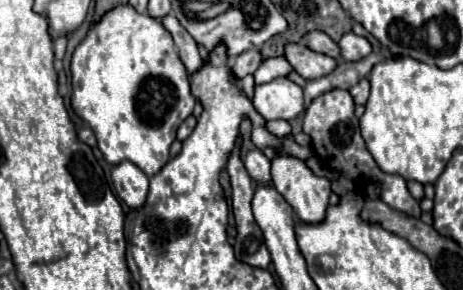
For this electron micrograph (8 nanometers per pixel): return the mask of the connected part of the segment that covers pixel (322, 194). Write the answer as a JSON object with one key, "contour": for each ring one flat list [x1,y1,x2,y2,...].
{"contour":[[277,152,275,160,271,164,273,164,273,170,271,170,273,186,291,204,291,208,297,214,297,218,301,222,305,222,305,224,319,224,321,220,325,220,325,212,327,212,327,206,329,206,329,194,331,194,331,180,317,178,305,166,303,160,299,160,299,158,285,158,279,152]]}

